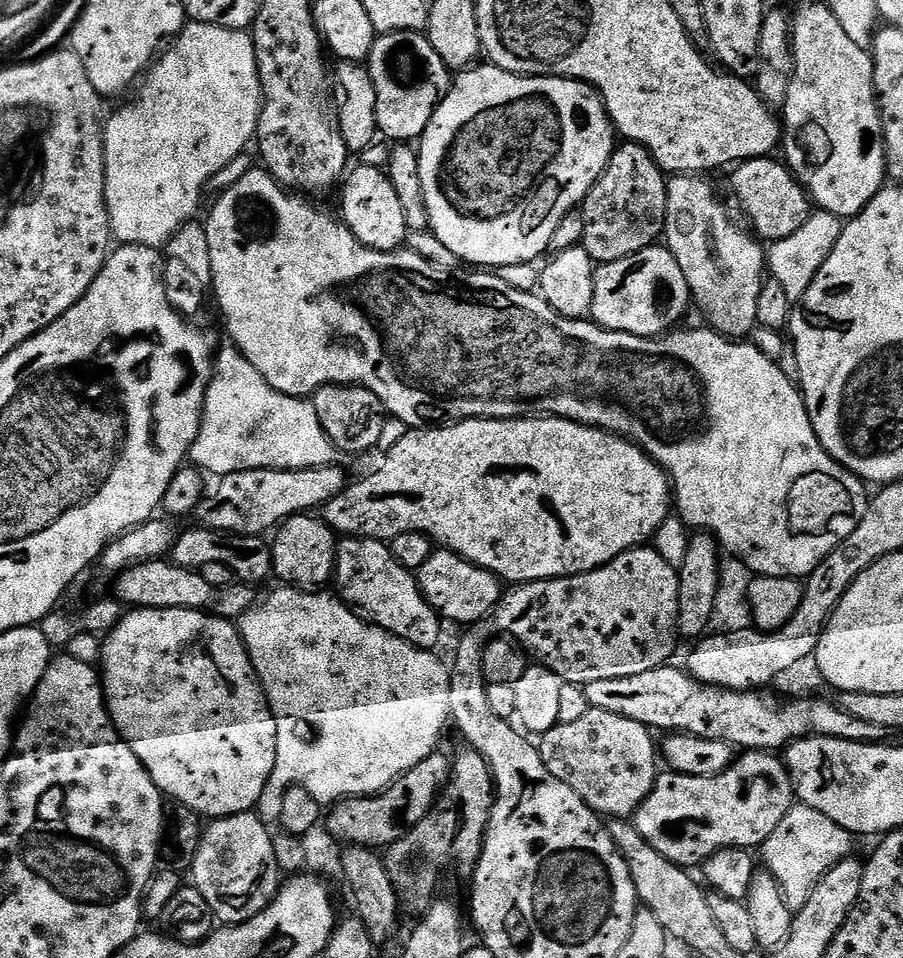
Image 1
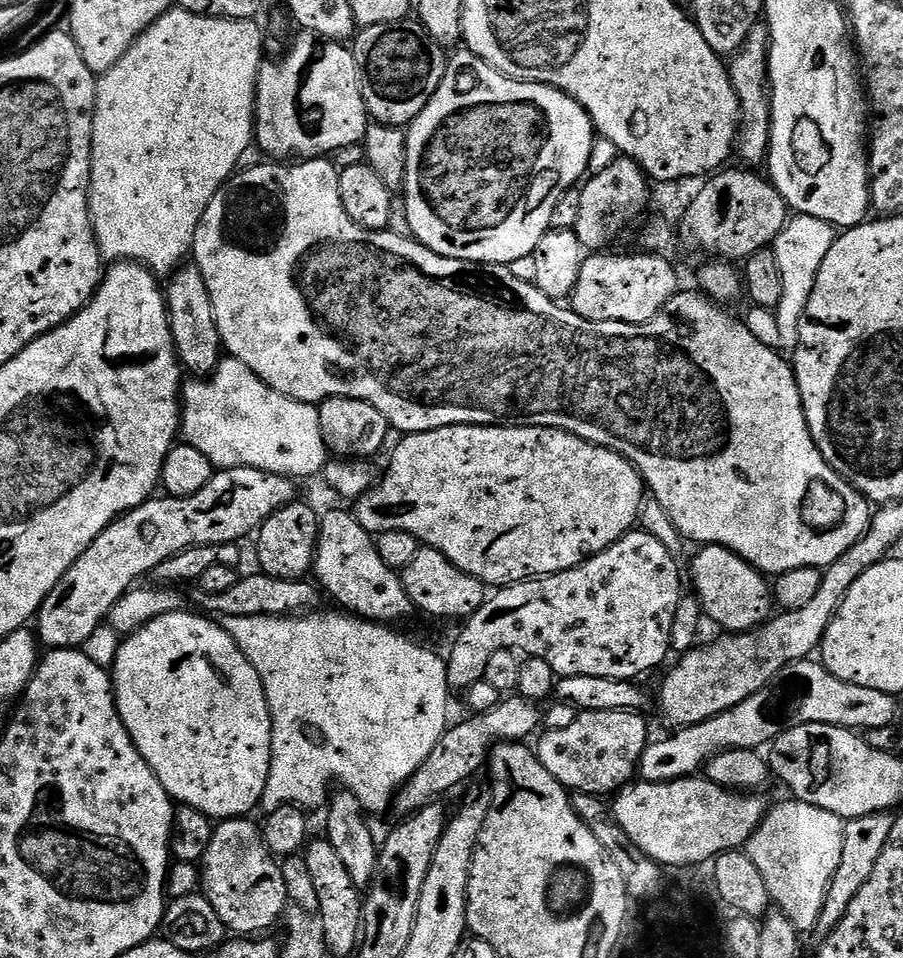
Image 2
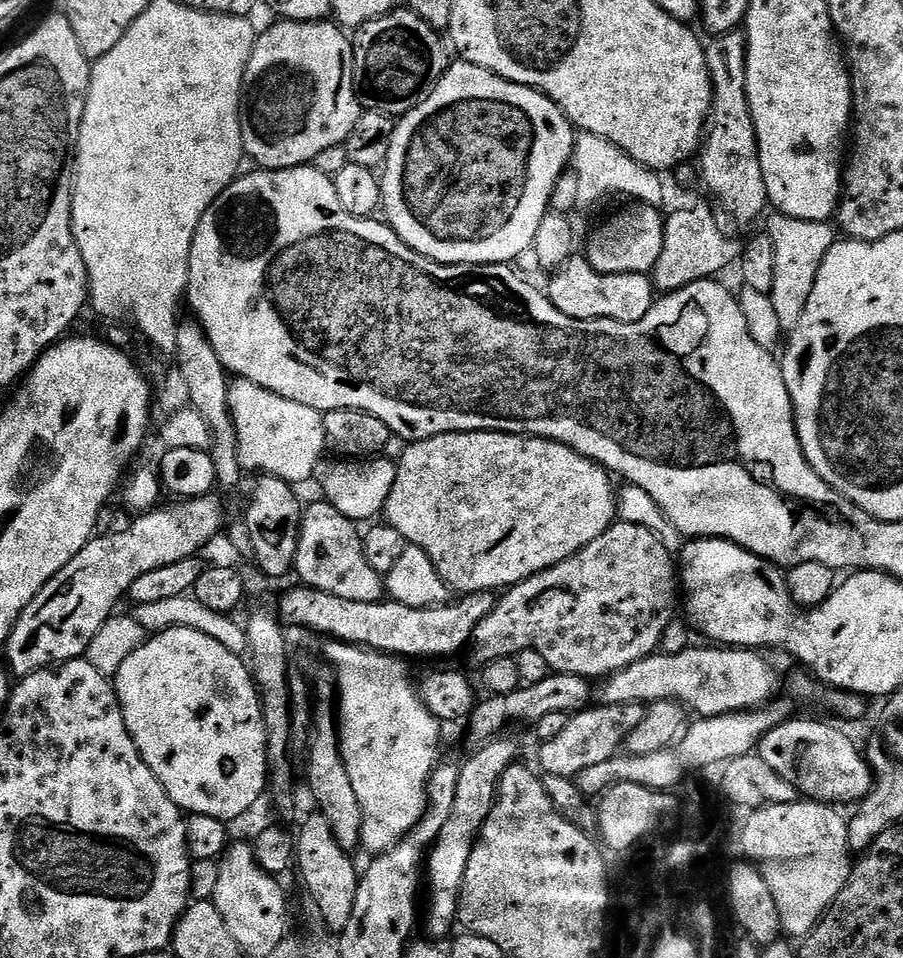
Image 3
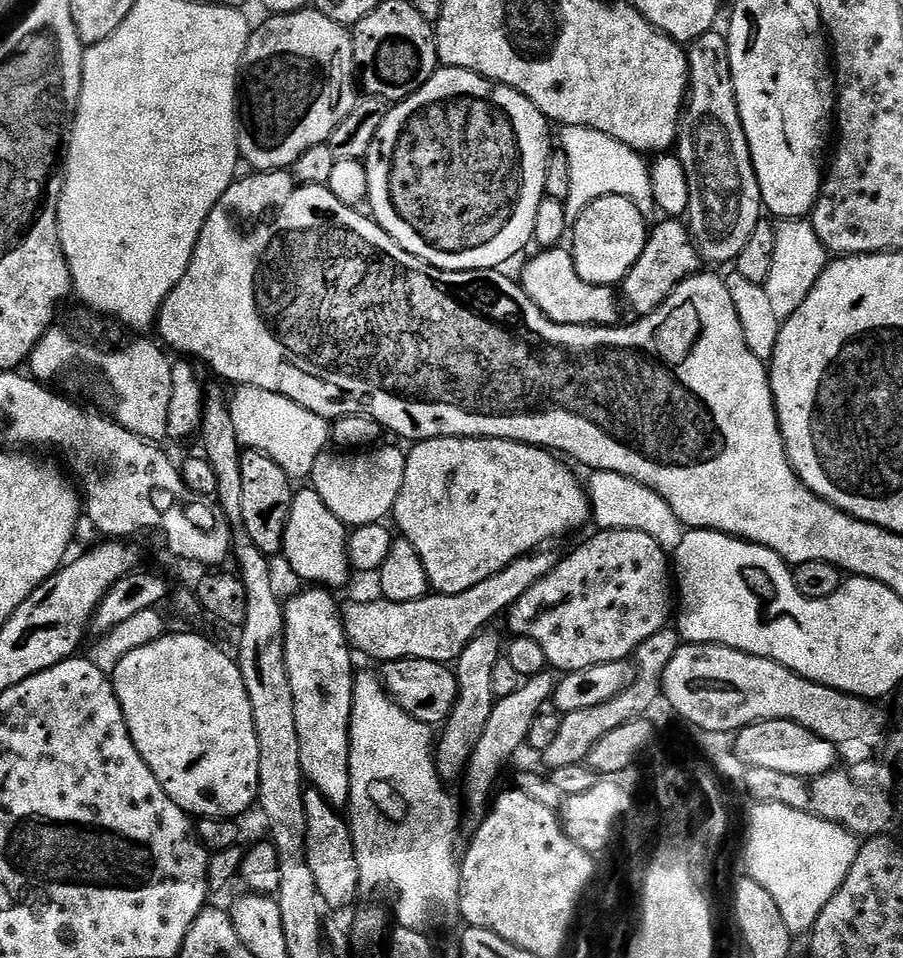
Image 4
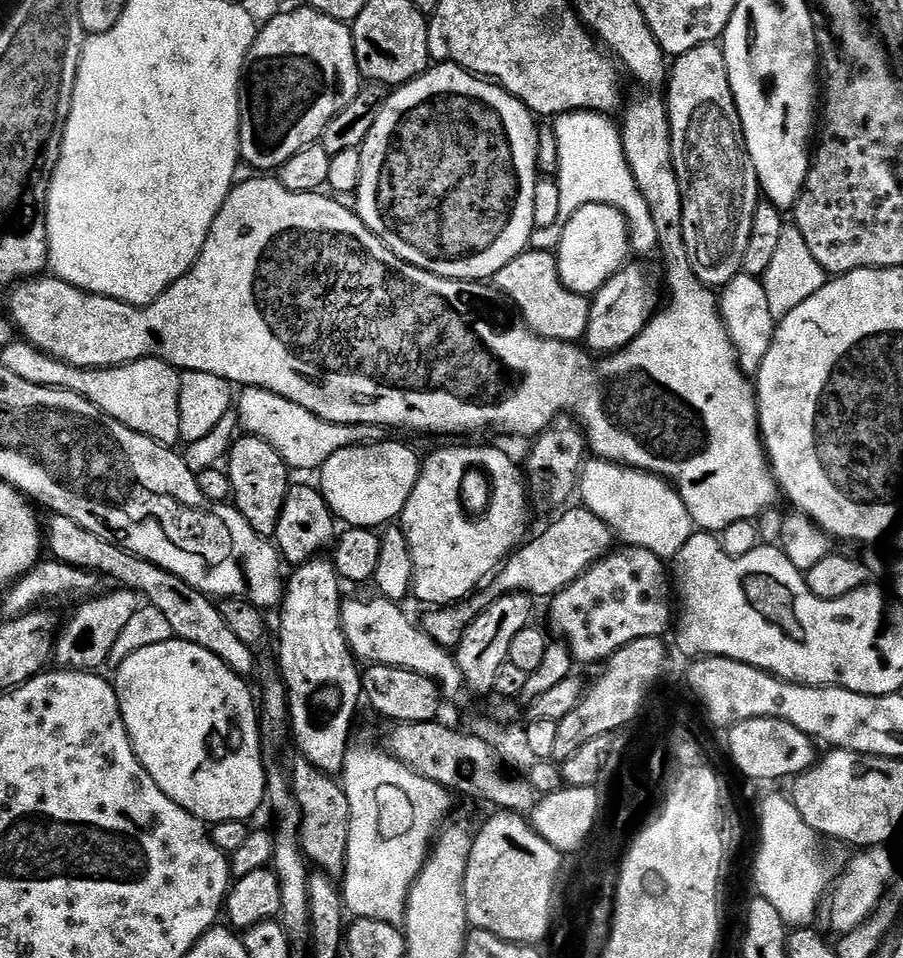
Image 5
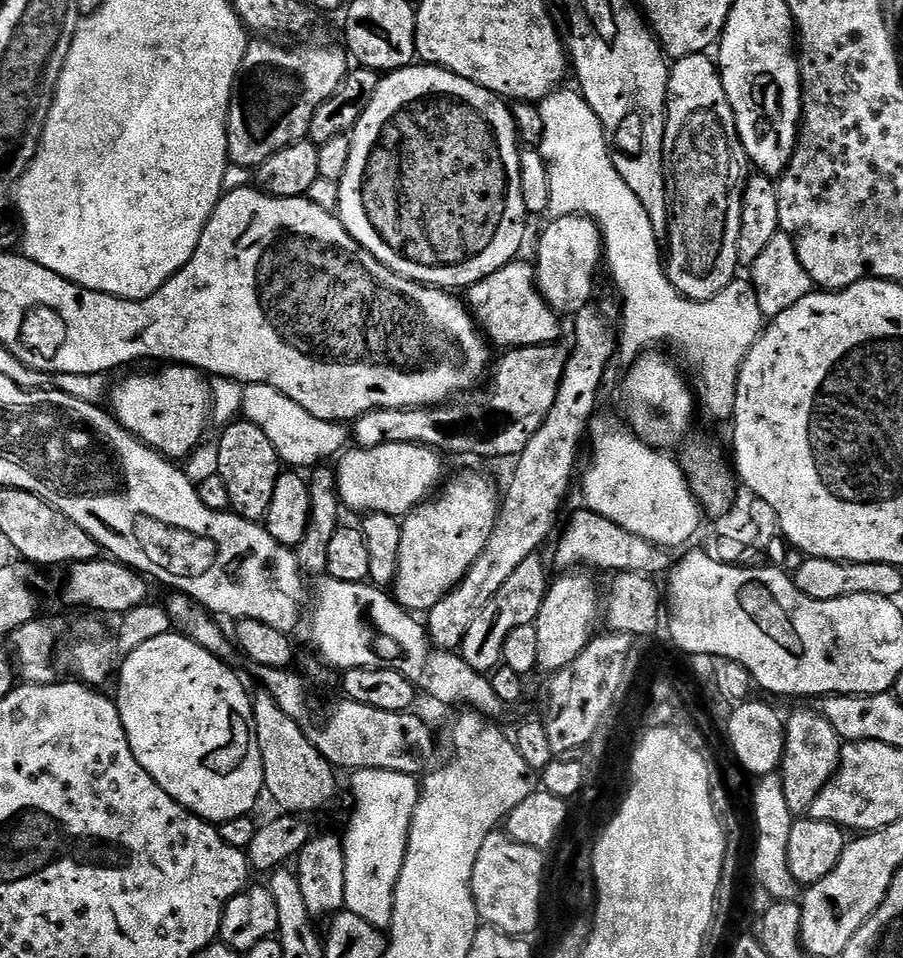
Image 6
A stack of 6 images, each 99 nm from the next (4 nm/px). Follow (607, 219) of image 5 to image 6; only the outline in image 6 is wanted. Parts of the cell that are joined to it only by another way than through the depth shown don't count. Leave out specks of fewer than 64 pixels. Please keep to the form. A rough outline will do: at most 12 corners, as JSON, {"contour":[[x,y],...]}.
{"contour":[[562,216],[541,234],[536,286],[557,314],[589,307],[600,227]]}

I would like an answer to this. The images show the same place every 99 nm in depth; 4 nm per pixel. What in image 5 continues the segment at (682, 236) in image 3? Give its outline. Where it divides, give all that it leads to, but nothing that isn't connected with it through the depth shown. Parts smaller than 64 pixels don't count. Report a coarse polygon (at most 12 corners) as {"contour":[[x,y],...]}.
{"contour":[[625,263],[591,297],[582,337],[611,354],[642,334],[657,309],[640,264]]}

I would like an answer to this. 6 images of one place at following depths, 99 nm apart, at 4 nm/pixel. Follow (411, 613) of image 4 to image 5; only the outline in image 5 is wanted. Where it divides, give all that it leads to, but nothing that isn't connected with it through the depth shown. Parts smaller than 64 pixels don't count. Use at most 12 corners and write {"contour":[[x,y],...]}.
{"contour":[[588,508],[525,539],[486,586],[433,607],[424,633],[455,649],[499,596],[554,597],[614,548]]}

